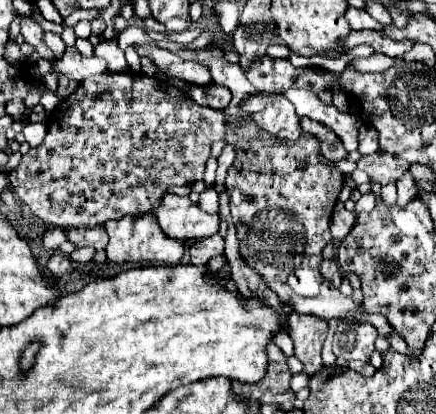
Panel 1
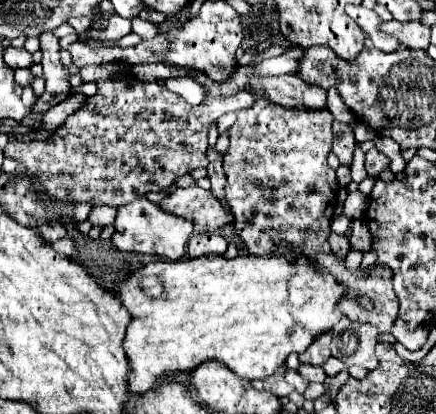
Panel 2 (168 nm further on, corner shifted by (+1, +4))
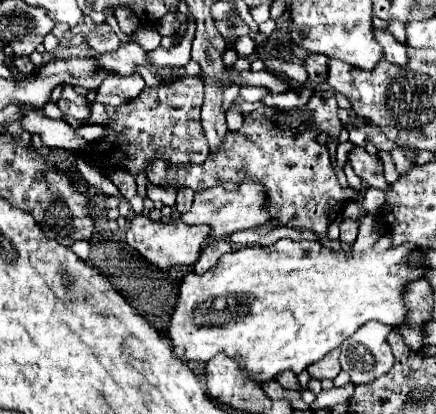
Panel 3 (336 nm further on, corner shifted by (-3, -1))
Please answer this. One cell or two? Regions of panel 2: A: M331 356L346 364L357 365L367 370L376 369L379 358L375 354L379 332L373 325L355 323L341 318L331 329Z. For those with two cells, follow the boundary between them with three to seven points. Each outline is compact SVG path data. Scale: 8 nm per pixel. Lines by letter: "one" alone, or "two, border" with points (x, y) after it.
A: one

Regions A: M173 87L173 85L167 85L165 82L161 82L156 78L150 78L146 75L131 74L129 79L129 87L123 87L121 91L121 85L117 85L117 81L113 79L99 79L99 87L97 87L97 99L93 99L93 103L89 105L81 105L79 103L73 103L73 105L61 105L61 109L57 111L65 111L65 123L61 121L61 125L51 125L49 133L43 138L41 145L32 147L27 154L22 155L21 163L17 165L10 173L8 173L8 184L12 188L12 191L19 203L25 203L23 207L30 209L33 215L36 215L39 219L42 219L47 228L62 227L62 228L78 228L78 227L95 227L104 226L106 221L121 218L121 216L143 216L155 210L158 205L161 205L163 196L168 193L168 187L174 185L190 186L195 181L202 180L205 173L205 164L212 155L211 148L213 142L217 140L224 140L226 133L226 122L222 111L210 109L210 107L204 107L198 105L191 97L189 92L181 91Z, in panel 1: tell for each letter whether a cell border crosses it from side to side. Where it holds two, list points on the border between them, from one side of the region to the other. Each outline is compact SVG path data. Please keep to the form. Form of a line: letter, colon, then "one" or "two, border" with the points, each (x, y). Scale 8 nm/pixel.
A: one

